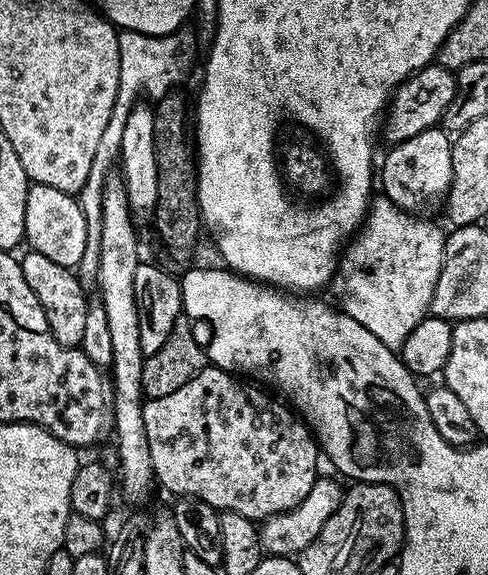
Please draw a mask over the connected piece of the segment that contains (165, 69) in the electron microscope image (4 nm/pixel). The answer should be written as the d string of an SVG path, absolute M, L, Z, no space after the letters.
M182 27L173 33L164 36L142 35L141 32L121 30L118 39L119 51L119 83L118 95L115 96L114 109L111 111L110 120L102 138L98 142L97 154L94 155L93 166L90 167L89 178L82 187L82 191L76 195L83 215L86 217L86 248L82 253L76 274L80 284L90 287L97 282L97 271L101 261L101 237L102 237L102 195L105 191L105 183L111 174L111 167L119 160L122 143L123 128L133 107L143 98L142 93L157 101L171 92L190 73L195 61L198 45L195 35Z

